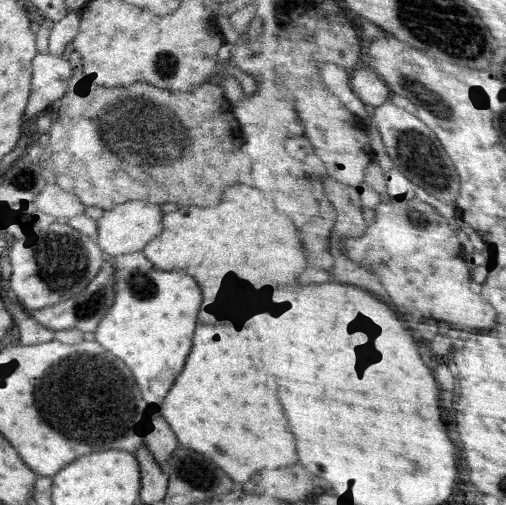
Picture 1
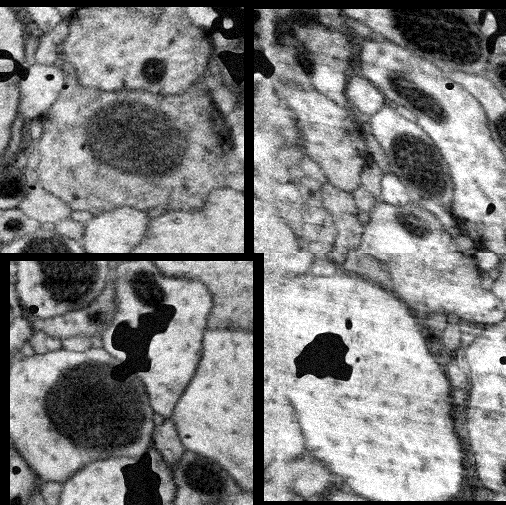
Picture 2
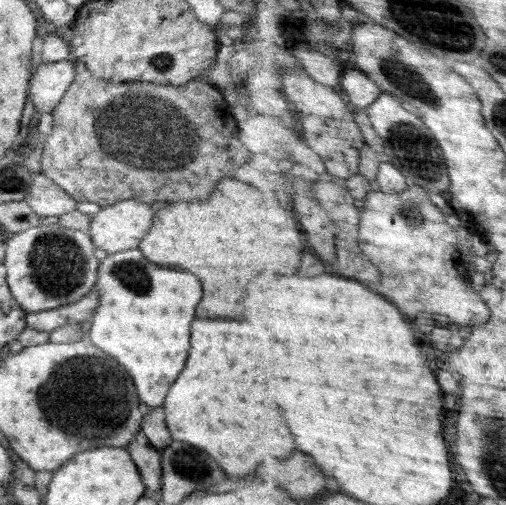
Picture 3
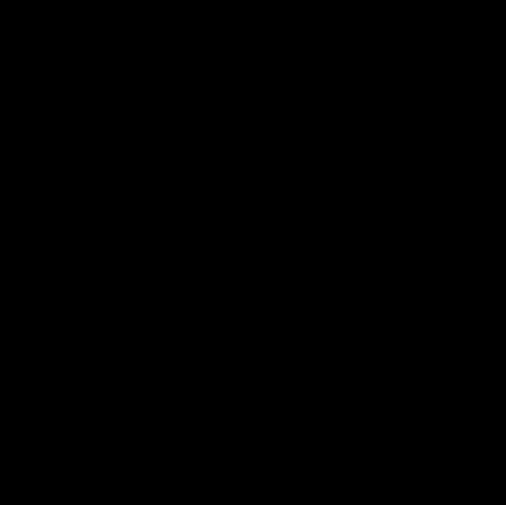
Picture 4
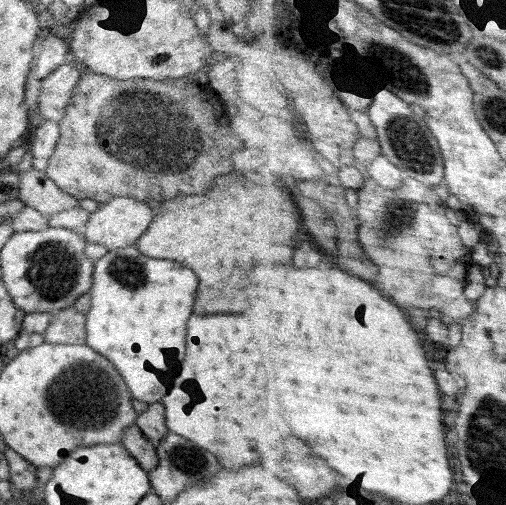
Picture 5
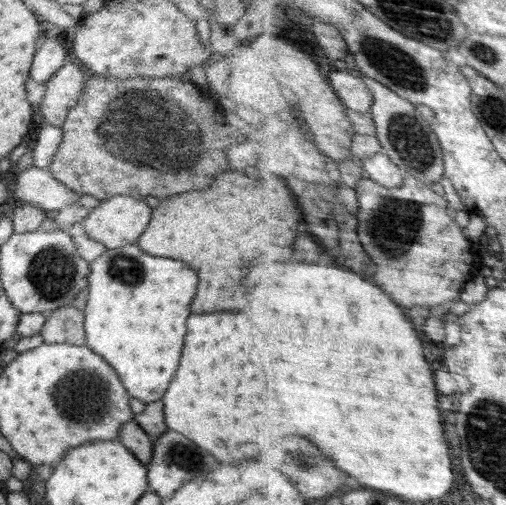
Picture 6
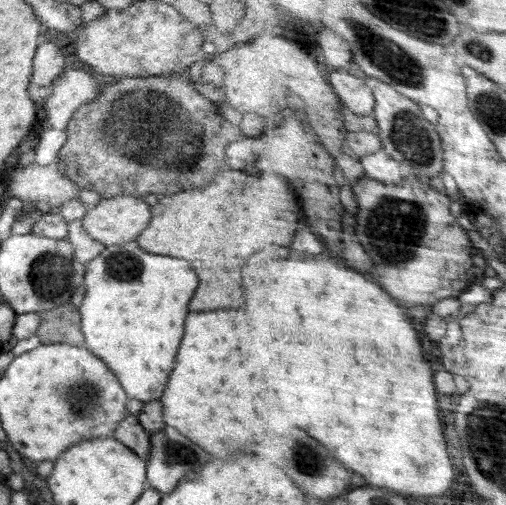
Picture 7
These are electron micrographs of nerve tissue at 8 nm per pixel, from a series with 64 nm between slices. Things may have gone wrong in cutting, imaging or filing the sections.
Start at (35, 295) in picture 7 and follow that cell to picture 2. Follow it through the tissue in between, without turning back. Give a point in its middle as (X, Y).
(64, 273)

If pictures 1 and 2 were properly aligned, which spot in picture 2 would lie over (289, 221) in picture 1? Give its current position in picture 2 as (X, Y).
(289, 229)

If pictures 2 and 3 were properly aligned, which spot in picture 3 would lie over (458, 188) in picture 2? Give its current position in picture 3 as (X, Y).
(458, 180)

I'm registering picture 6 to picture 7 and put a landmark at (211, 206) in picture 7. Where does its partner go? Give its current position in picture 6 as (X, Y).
(211, 206)

